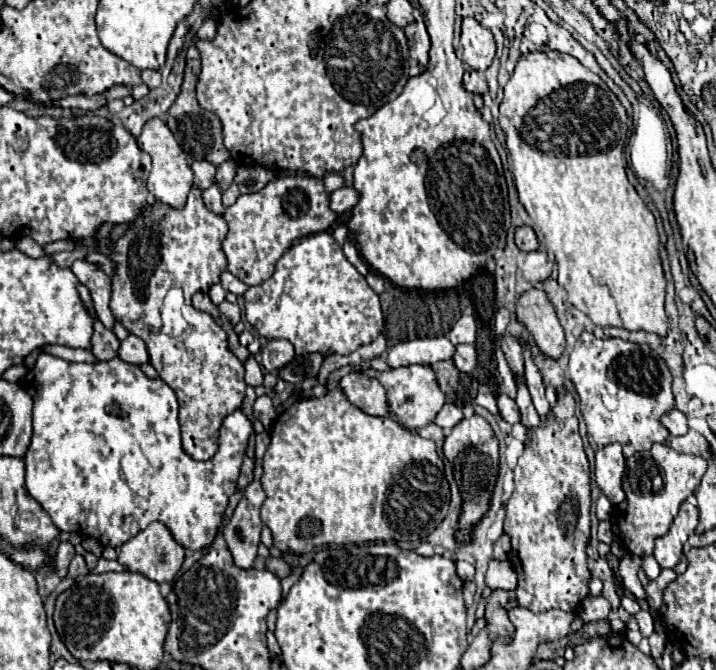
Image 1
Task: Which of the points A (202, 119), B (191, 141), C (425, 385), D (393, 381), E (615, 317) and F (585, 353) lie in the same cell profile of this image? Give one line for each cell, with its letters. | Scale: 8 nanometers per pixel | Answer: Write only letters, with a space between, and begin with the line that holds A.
A B
C D
E
F

